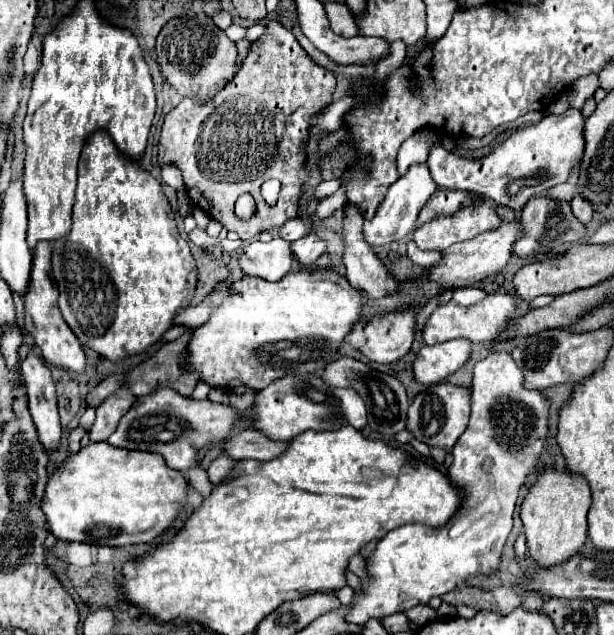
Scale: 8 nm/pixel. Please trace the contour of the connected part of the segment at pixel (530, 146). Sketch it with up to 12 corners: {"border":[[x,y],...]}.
{"border":[[581,111],[543,117],[481,159],[431,149],[443,189],[521,211],[567,181]]}

